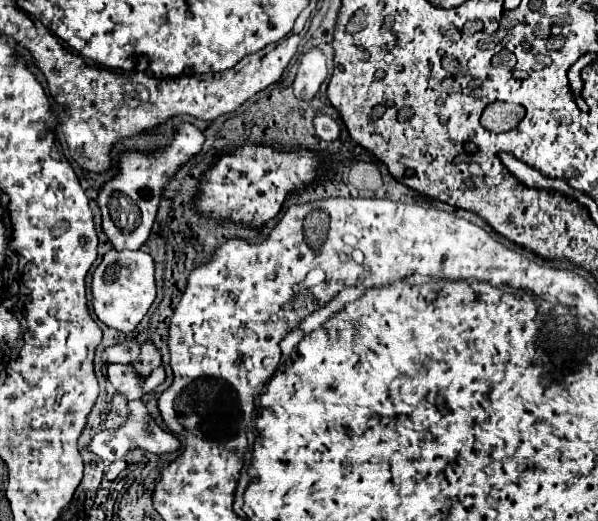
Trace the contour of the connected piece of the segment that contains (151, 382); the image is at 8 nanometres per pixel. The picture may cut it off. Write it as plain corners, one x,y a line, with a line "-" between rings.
160,366
160,368
156,368
148,378
146,378
146,382
144,382
144,388
140,390
140,396
138,398
142,398
142,394
148,394
148,392
154,392
162,382
166,380
166,372
164,372
164,368

